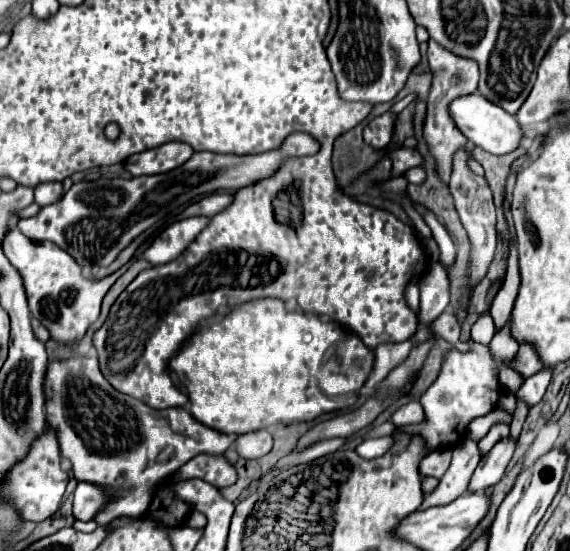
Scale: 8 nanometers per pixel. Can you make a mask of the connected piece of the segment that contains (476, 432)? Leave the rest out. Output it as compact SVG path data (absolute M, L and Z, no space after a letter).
M493 410L489 416L483 416L481 420L477 420L477 422L473 422L473 424L469 424L469 430L467 430L467 436L471 438L471 440L475 440L475 442L479 442L487 432L489 432L489 428L497 422L497 420L501 420L501 412L497 412L497 410Z

